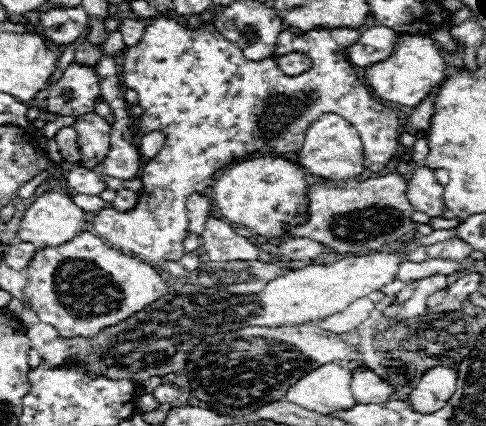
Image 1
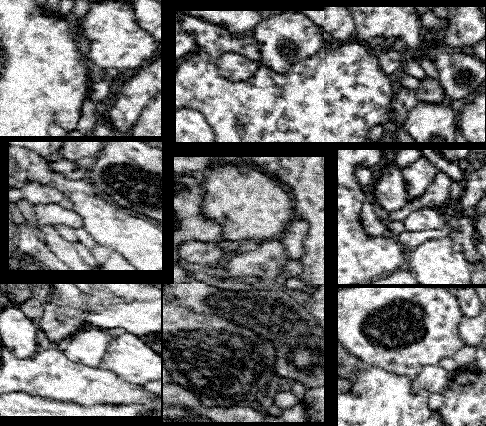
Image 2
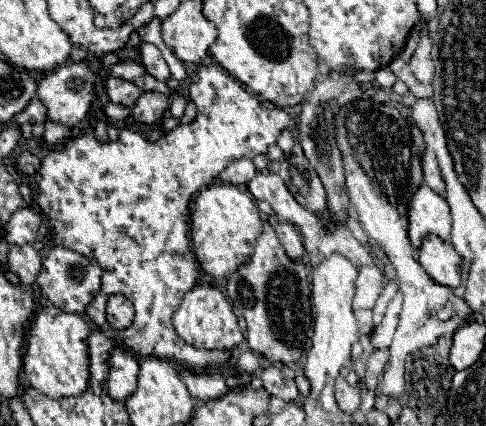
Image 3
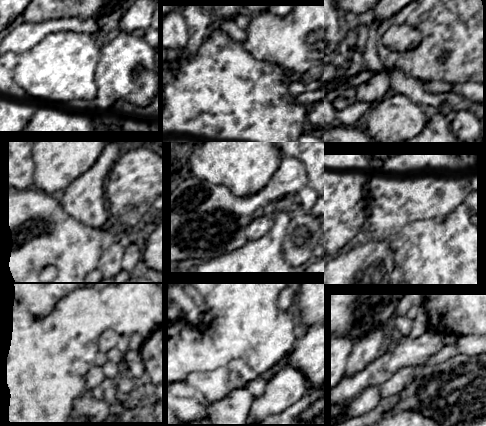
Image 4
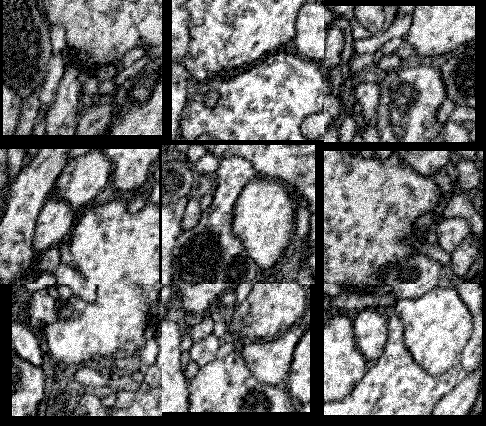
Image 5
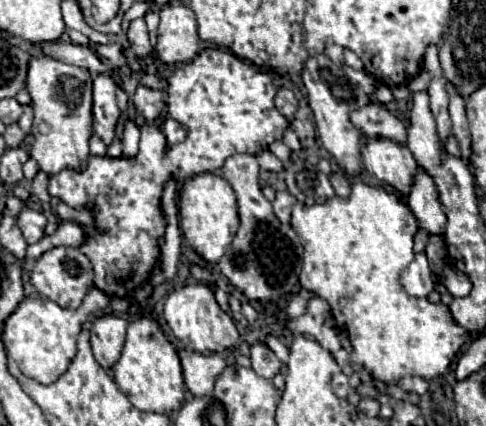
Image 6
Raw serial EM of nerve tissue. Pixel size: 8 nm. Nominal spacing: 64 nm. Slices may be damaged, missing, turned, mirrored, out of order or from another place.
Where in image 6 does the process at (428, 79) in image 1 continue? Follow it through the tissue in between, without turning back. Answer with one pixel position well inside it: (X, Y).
(149, 373)

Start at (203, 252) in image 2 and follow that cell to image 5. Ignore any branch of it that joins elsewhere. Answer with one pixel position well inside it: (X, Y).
(192, 212)

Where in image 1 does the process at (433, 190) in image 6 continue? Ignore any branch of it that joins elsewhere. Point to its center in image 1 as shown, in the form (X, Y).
(368, 389)

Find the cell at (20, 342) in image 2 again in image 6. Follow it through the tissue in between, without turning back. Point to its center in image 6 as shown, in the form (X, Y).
(478, 354)

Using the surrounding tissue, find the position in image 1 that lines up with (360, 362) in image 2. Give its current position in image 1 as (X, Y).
(111, 334)

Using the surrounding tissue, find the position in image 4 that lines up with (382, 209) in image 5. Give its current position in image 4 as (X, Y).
(215, 95)

